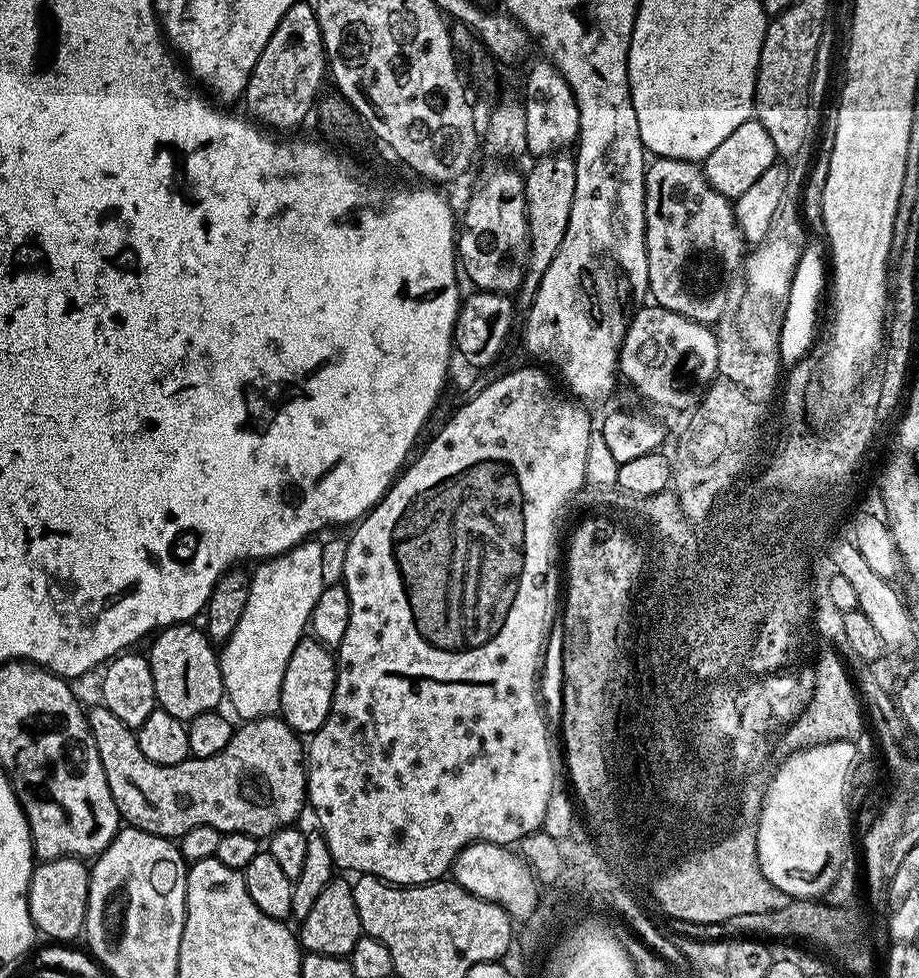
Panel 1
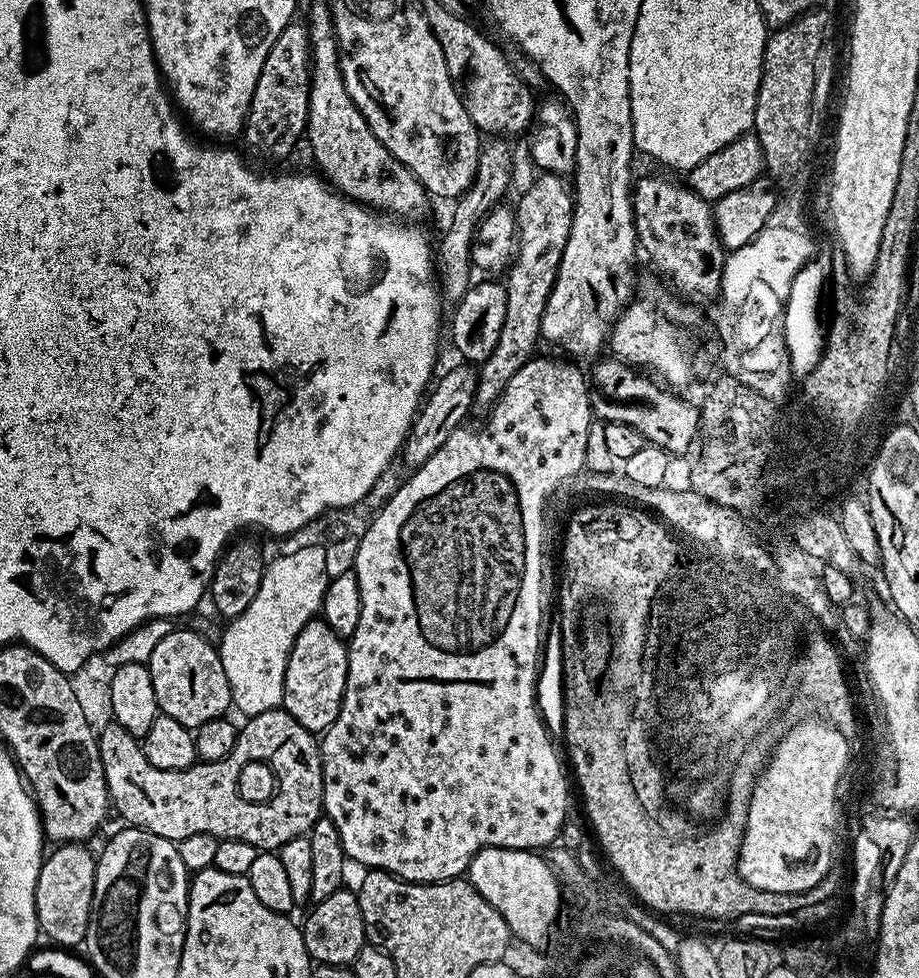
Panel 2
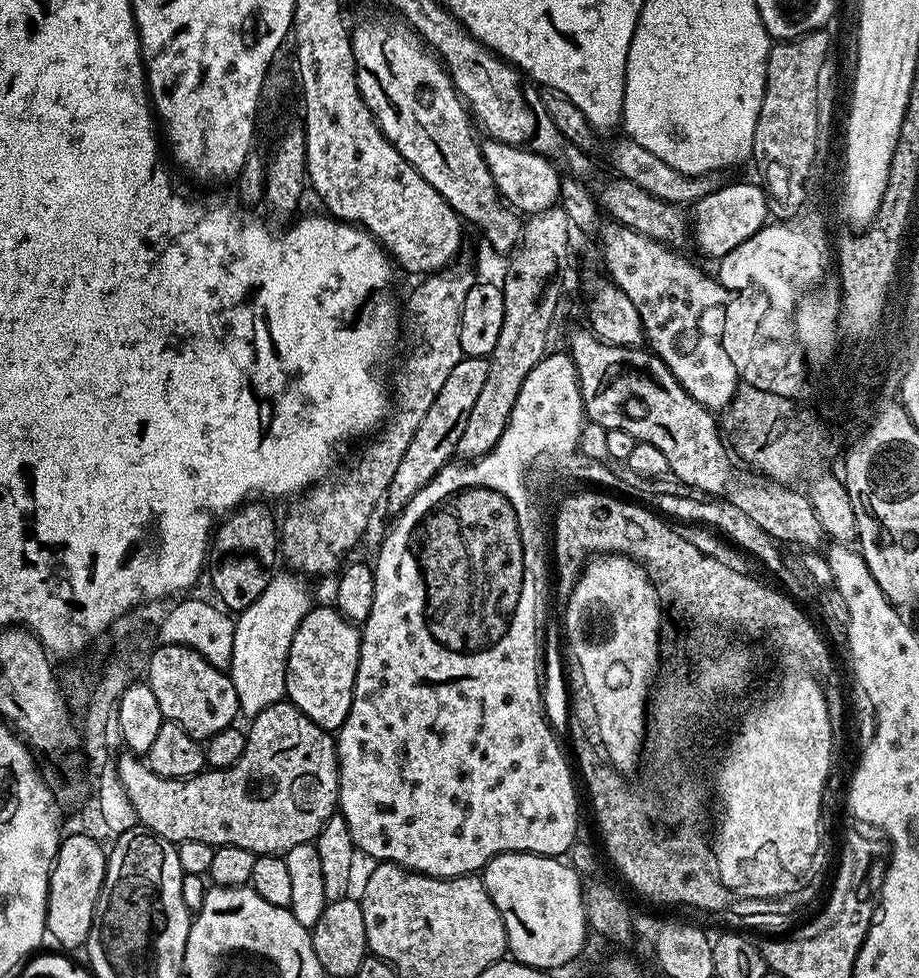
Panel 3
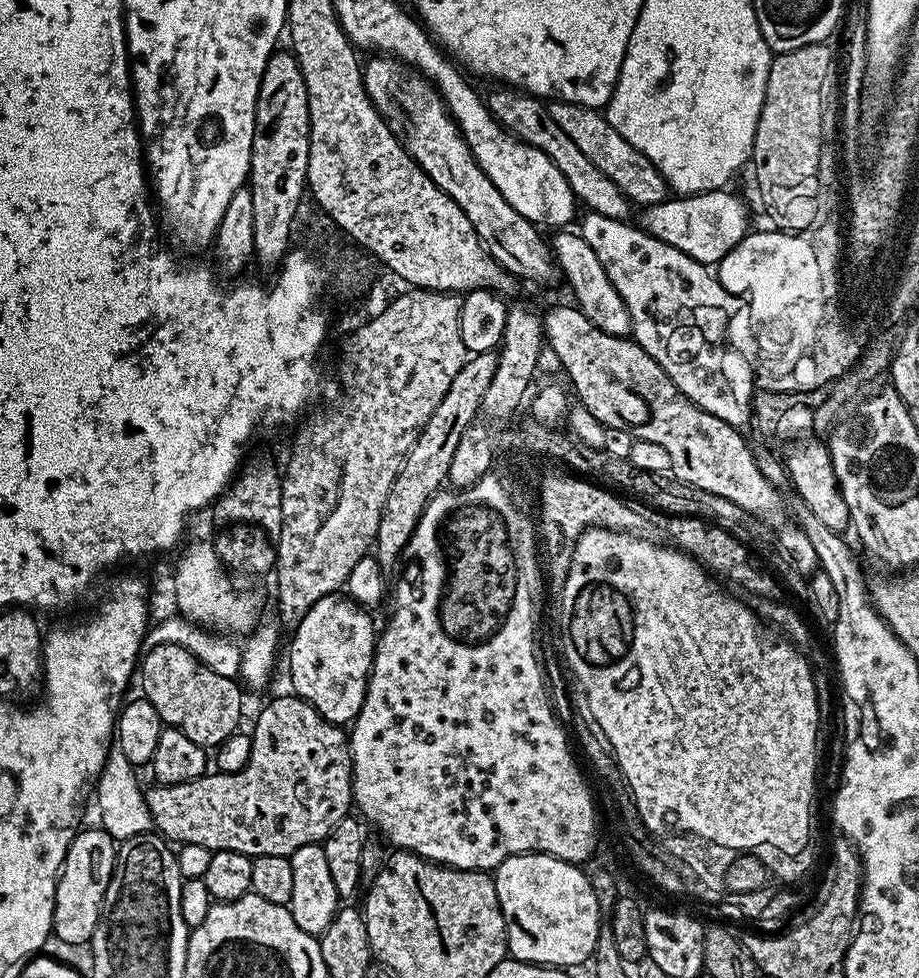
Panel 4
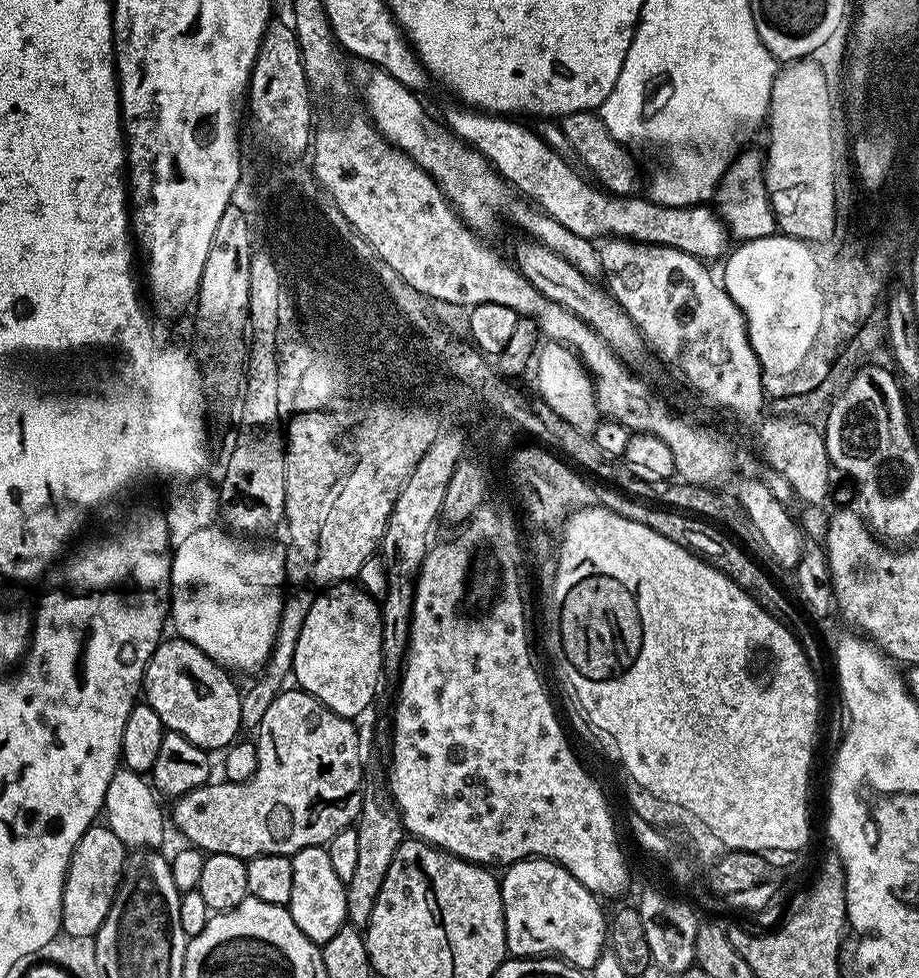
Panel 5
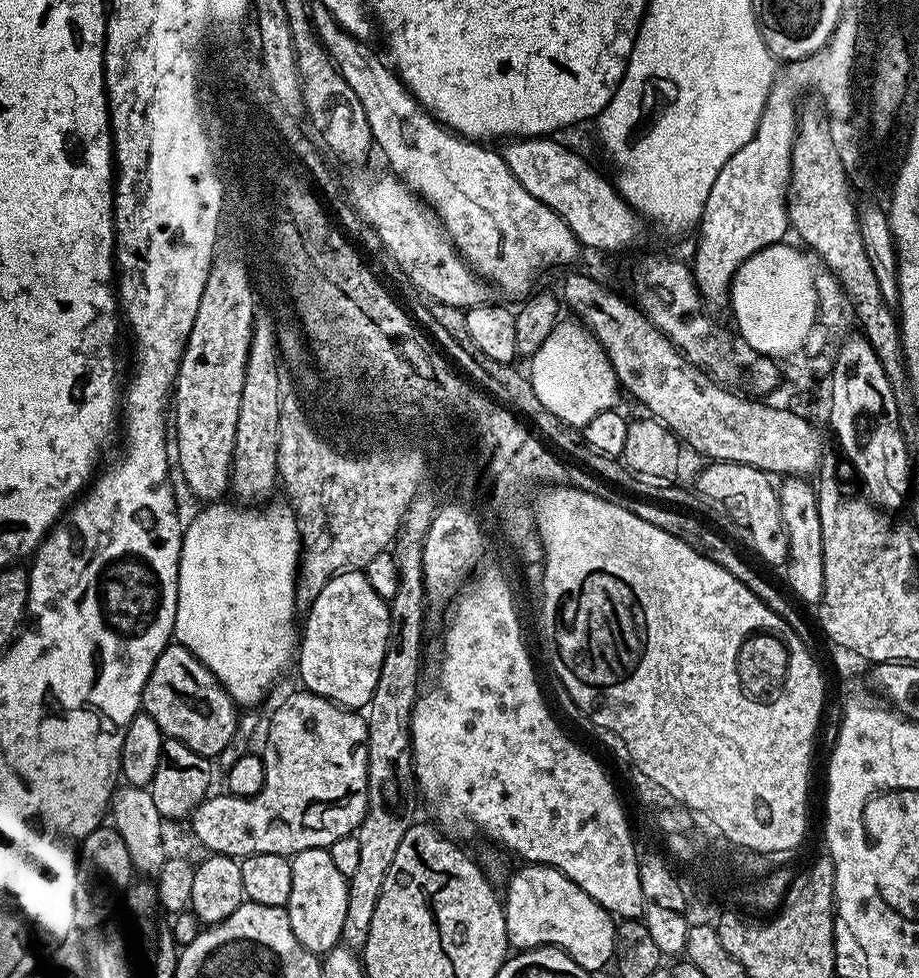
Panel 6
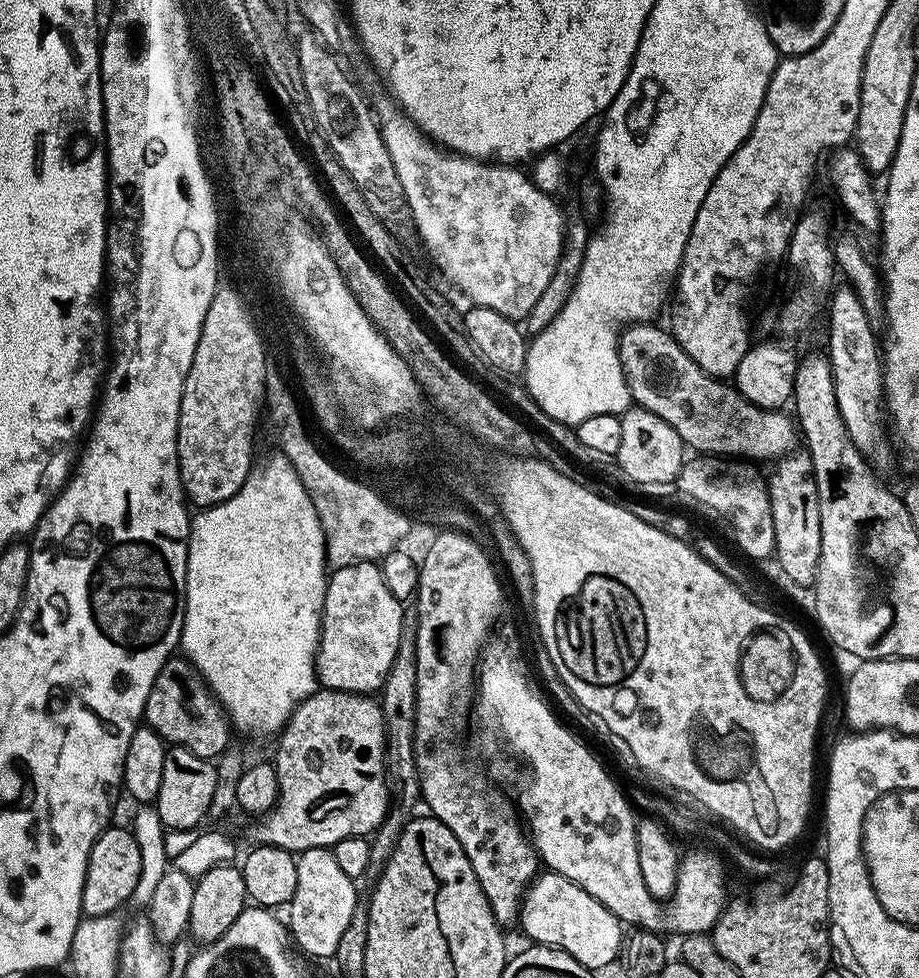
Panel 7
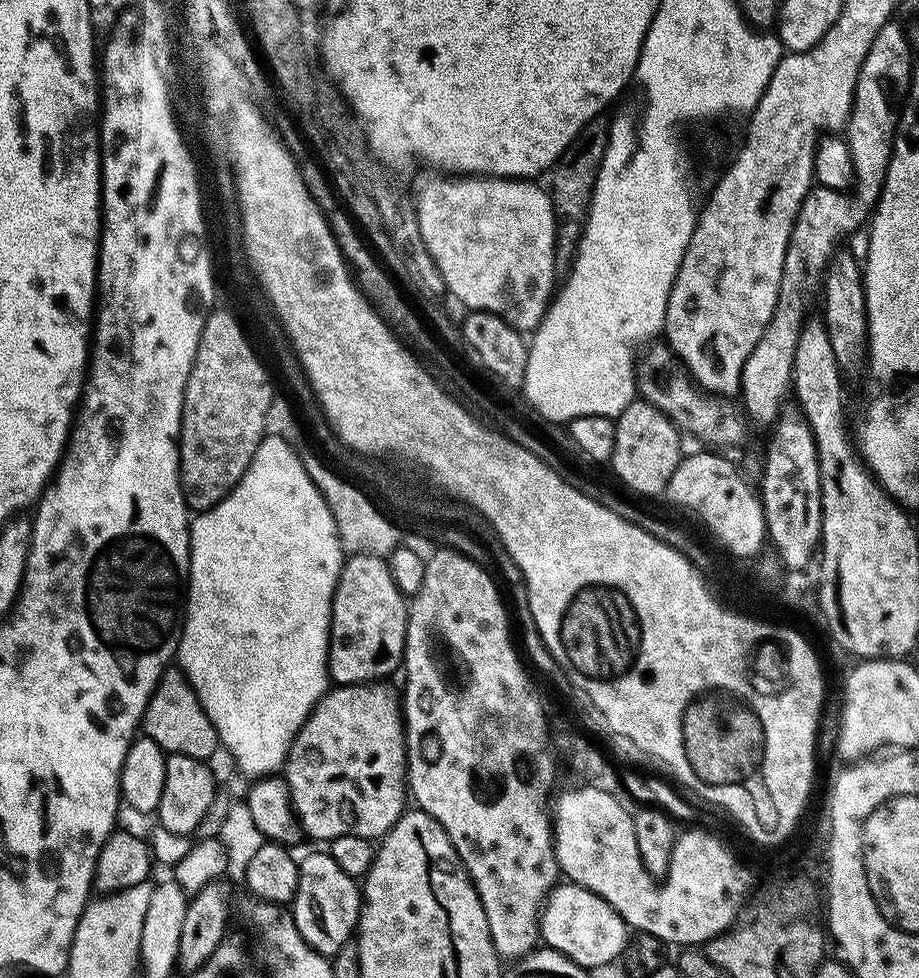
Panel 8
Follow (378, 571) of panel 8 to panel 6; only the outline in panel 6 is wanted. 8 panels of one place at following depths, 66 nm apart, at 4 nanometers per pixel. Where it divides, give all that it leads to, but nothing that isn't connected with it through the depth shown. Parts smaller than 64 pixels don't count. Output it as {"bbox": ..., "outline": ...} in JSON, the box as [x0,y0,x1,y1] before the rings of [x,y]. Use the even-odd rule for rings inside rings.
{"bbox":[298,571,390,709],"outline":[[[367,571],[340,572],[322,586],[318,598],[314,598],[306,609],[305,616],[308,617],[302,620],[302,635],[298,640],[300,680],[304,683],[301,685],[307,691],[333,700],[341,708],[367,709],[374,686],[378,686],[378,674],[382,674],[382,658],[386,658],[386,642],[390,638],[388,601],[380,597],[374,586],[370,586]]]}

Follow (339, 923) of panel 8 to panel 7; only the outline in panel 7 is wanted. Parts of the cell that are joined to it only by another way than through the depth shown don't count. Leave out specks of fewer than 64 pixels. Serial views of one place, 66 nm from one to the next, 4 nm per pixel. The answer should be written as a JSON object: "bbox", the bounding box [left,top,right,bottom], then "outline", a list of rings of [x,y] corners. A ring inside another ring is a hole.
{"bbox":[286,848,358,957],"outline":[[[311,848],[301,852],[296,856],[296,865],[298,890],[294,890],[294,898],[286,908],[291,939],[295,947],[308,956],[335,957],[338,942],[358,907],[357,885],[338,867],[331,848]]]}

